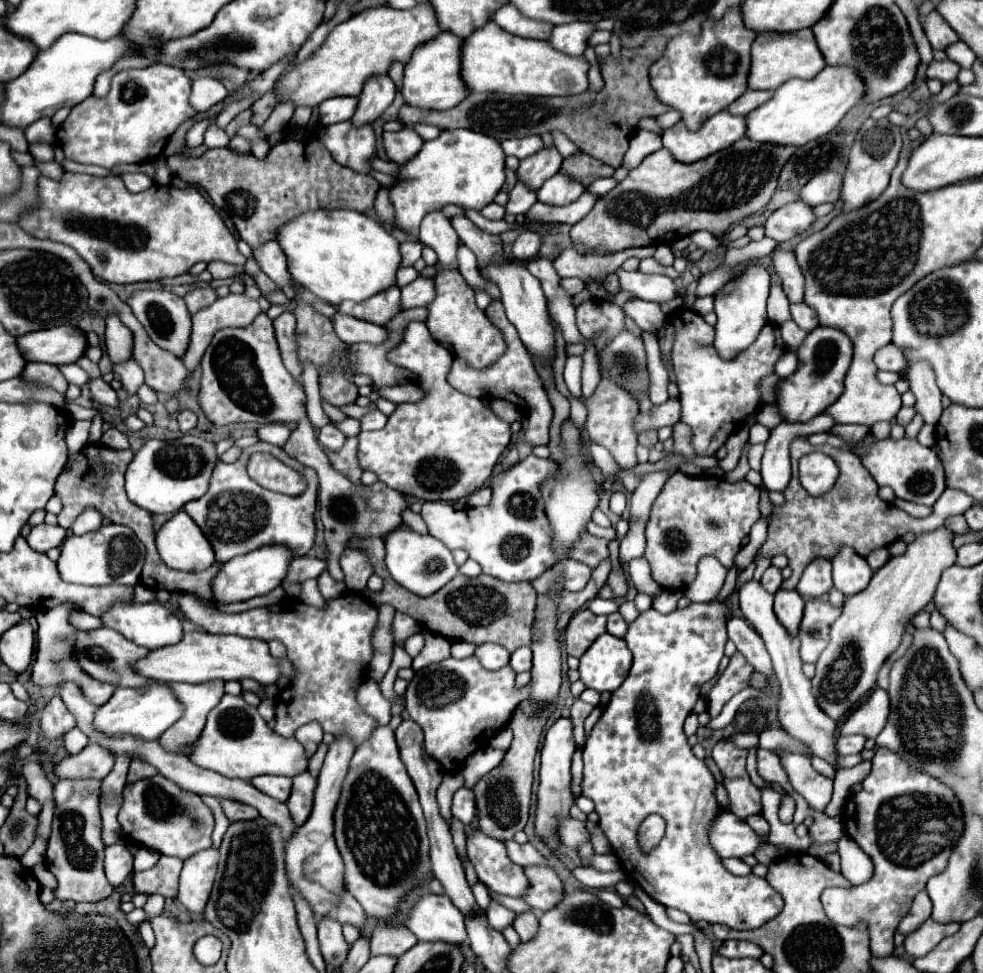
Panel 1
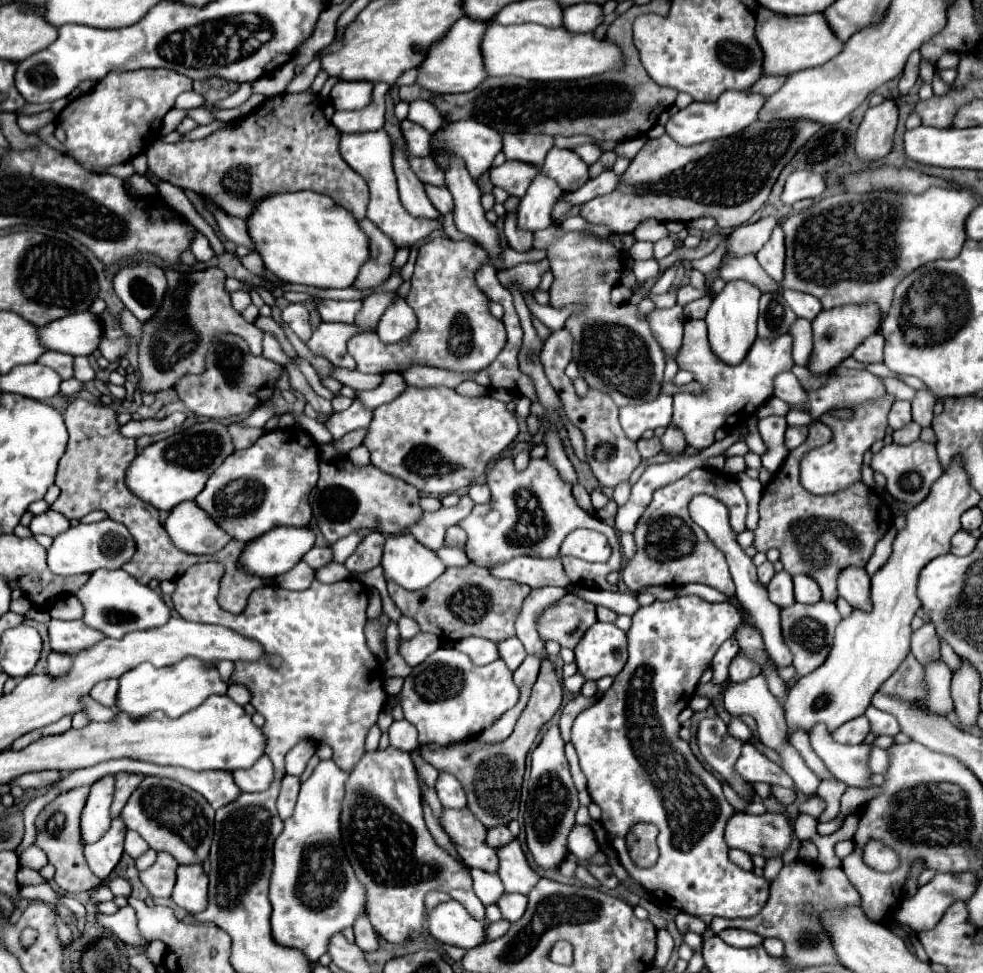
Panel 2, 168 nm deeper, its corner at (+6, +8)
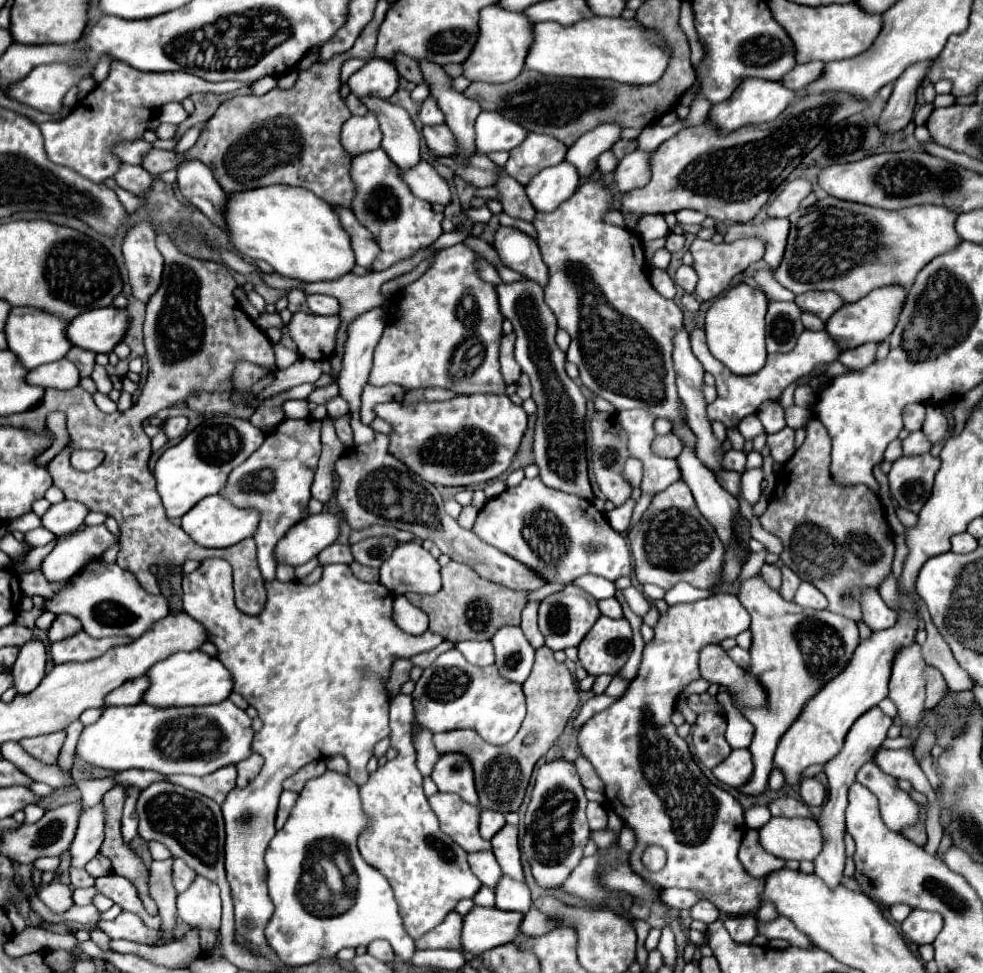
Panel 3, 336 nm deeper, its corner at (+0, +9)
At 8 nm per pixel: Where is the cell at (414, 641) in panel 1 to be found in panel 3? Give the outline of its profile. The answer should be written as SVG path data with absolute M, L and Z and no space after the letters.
M401 595L401 597L395 597L395 615L393 615L393 621L409 635L419 635L419 633L425 633L427 631L427 615L417 609L417 607L411 607L411 603Z

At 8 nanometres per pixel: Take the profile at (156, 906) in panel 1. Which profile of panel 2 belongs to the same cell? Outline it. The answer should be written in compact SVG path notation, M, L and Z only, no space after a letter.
M125 906L125 908L119 908L115 914L109 914L109 916L97 912L97 924L103 926L105 930L109 930L117 940L133 944L137 950L141 950L141 946L147 944L143 938L137 936L133 908Z

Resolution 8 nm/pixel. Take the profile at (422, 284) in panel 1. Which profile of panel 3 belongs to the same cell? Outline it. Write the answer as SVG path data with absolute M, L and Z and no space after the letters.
M375 307L369 309L361 315L357 315L349 327L347 327L347 339L345 339L345 353L343 353L343 367L337 379L337 385L341 389L341 395L347 399L349 407L351 407L351 427L353 427L353 435L355 435L355 445L363 445L363 443L371 443L371 439L375 437L375 431L369 425L363 425L359 421L359 407L361 407L361 389L367 383L369 371L371 371L371 363L373 363L373 349L377 345L377 341L381 339L385 327L385 313L383 309Z

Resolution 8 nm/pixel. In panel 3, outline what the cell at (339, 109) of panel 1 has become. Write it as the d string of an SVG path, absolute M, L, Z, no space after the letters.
M369 59L365 67L361 67L349 79L349 91L357 97L377 97L387 99L397 91L399 73L391 61L385 59Z

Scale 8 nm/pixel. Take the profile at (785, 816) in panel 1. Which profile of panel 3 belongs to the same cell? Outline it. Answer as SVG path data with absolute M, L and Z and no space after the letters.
M803 779L801 787L799 787L799 795L801 795L801 801L809 807L811 805L823 805L823 801L825 801L825 789L815 779Z

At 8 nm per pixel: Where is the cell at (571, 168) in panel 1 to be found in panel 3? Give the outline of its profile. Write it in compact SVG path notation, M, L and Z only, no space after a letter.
M617 141L617 143L611 147L611 151L613 151L613 155L617 157L617 161L621 161L621 159L623 159L627 153L631 153L635 147L637 147L635 141Z

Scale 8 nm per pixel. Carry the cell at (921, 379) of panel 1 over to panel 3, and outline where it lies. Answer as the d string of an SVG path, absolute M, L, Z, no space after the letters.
M927 405L925 421L923 421L923 433L931 443L937 443L947 431L947 419L941 413L939 405Z

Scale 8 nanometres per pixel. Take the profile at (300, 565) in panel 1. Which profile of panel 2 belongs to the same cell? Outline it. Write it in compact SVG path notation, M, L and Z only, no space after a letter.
M311 548L307 554L305 554L305 558L303 558L313 570L317 570L317 568L323 568L323 566L327 566L329 562L333 562L333 550L331 548Z

